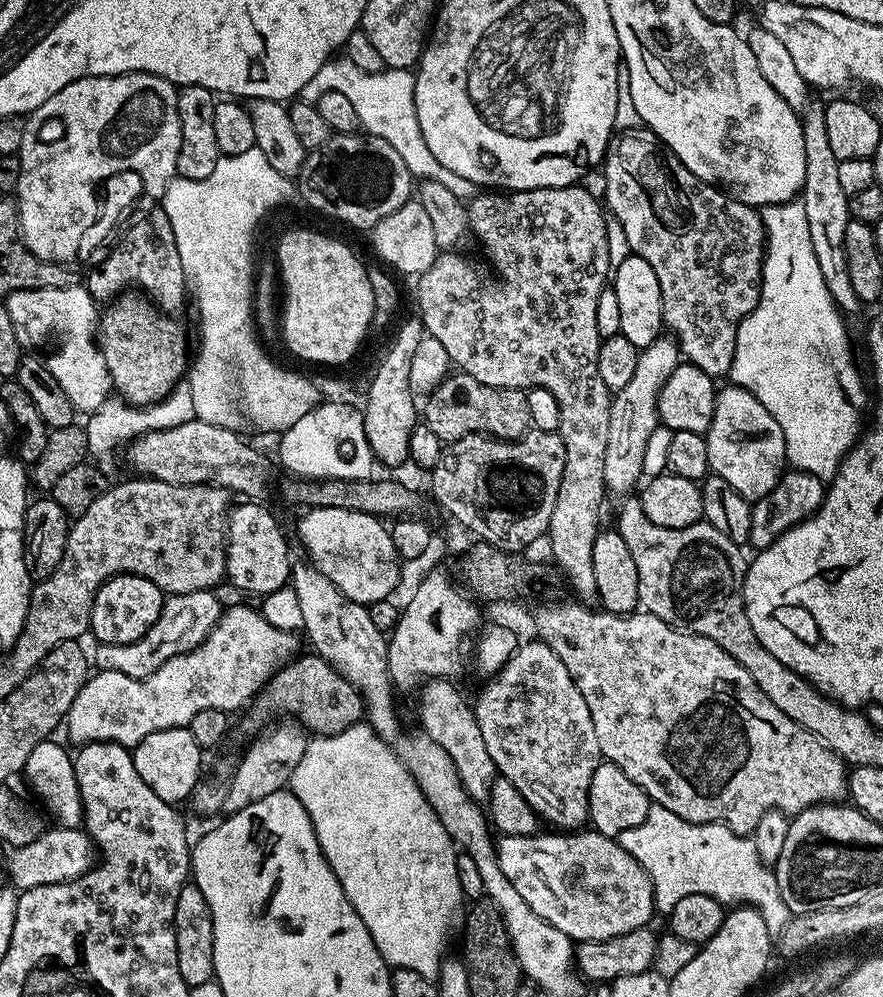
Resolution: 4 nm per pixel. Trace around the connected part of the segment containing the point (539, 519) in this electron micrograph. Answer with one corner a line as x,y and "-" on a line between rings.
532,428
518,440
463,436
451,441
431,468
432,496
445,513
451,508
478,508
478,516
490,532
483,543
520,554
547,533
565,470
566,446
559,432

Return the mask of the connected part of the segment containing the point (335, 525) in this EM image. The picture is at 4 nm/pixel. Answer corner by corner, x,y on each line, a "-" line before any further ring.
309,507
305,512
308,513
300,520
300,544
304,547
303,555
309,564
313,564
326,578
330,578
330,582
334,582
334,586
338,586
338,590
342,590
346,598
359,604
367,606
393,595
391,592
400,584
402,561
394,550
391,531
383,519
349,508

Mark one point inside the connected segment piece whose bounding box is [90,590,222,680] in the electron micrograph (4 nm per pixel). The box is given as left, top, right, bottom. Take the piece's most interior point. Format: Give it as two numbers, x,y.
186,620

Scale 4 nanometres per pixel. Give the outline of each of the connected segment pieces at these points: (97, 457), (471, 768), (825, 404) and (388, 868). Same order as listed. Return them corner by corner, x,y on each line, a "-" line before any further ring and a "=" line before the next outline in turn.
186,378
176,383
172,391
156,404
139,406
130,405
128,401
119,398
106,399
98,410
89,413
85,419
87,422
84,422
84,437
87,439
88,453
101,472
111,473
110,470
114,466
114,452
120,446
121,448
125,447
137,436
144,436
149,431
180,426
184,422
195,419
195,417
194,398
=
444,678
426,680
420,685
420,724
419,727
454,762
454,770
458,772
458,778
462,780
462,786
470,798
477,802
487,801
492,784
497,778
497,770
490,754
486,754
486,742
482,742
482,730
476,721
476,713
473,705
464,701
464,696
455,688
455,683
=
799,199
787,200
785,204
767,205
762,215
766,243
760,301
738,326
730,380
733,385
750,390
750,394
774,414
774,422
782,426
786,438
787,463
797,472
809,472
820,480
831,482
862,432
860,411
864,408
864,380
852,357
845,317
830,298
826,282
822,282
822,270
810,242
806,206
=
361,722
338,734
313,735
302,762
294,766
290,790
310,816
330,870
342,882
350,906
366,922
366,930
370,930
370,938
374,938
374,946
378,946
387,964
393,969
414,970
414,974
435,981
446,959
443,952
448,935
461,919
466,897
458,882
458,849
406,766
370,725

